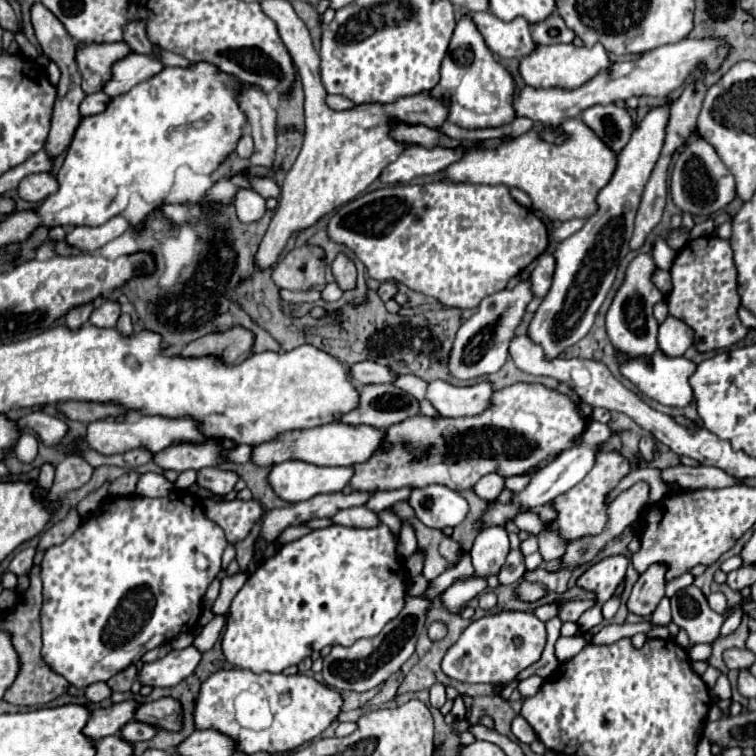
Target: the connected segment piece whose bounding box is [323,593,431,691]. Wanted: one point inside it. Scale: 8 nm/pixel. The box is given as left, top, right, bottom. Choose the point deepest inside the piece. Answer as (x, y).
(368, 662)

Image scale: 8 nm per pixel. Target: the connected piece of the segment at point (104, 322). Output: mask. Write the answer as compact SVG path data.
M105 301L99 309L93 311L89 323L93 323L95 327L115 327L119 315L121 315L121 305L113 301Z

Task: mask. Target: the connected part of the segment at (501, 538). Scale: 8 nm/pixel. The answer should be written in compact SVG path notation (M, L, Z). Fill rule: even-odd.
M499 525L485 527L477 535L477 539L469 551L469 555L473 559L475 573L479 577L497 575L499 569L503 567L509 551L511 551L509 549L509 535L507 535L505 527L499 527Z

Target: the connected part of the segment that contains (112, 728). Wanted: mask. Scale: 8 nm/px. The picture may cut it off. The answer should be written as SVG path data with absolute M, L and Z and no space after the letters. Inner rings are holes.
M129 699L129 701L113 703L111 707L105 707L105 709L95 709L91 713L91 721L87 723L87 729L83 729L83 733L87 733L91 739L103 739L107 735L113 735L125 723L133 721L137 707L139 707L139 703L135 699Z

